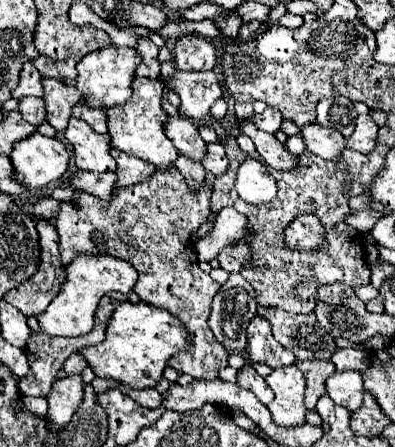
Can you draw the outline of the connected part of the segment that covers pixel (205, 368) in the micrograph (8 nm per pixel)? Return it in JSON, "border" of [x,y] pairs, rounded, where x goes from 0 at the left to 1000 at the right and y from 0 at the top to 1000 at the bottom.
{"border":[[[430,369],[420,378],[400,378],[380,405],[294,427],[278,450],[258,450],[228,432],[192,432],[177,450],[157,454],[152,481],[137,494],[152,526],[152,575],[162,593],[172,593],[197,566],[273,566],[329,584],[344,597],[349,629],[339,651],[349,664],[441,700],[481,740],[486,776],[430,803],[430,821],[456,834],[476,834],[491,848],[552,848],[557,826],[577,821],[577,785],[547,763],[527,732],[537,669],[557,647],[557,633],[537,629],[532,615],[496,597],[501,579],[481,535],[481,521],[527,494],[527,485],[527,414],[516,409],[501,432],[481,432],[456,383]]]}

